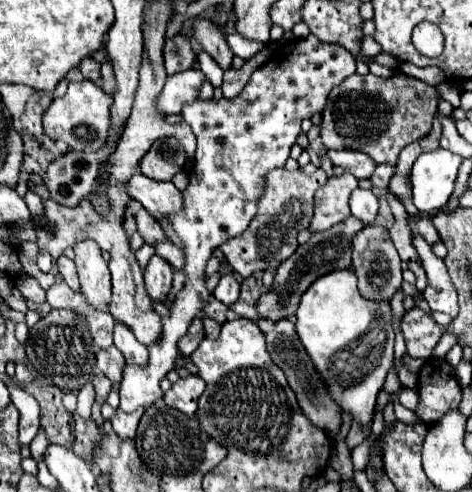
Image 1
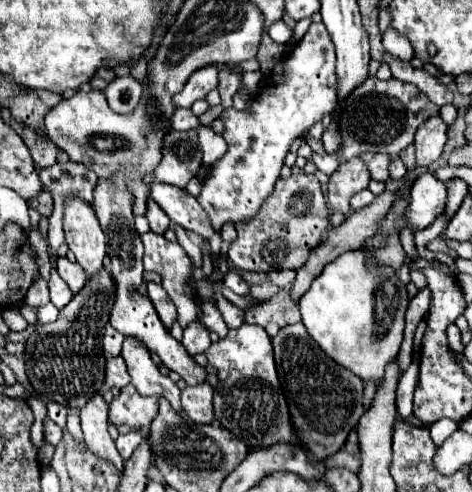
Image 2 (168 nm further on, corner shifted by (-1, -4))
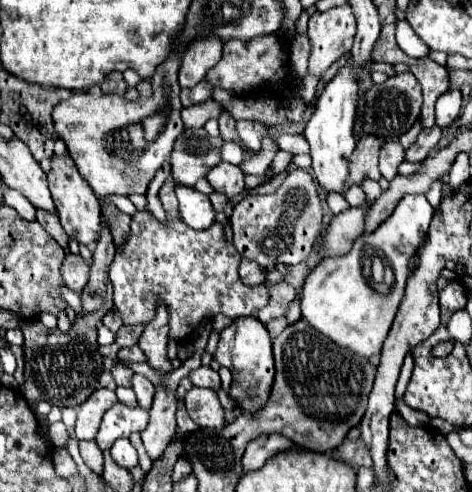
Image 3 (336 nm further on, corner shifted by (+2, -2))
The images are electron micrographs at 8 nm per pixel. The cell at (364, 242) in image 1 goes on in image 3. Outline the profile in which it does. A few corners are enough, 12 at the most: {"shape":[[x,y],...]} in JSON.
{"shape":[[417,121],[407,133],[401,135],[403,149],[415,143],[423,125]]}

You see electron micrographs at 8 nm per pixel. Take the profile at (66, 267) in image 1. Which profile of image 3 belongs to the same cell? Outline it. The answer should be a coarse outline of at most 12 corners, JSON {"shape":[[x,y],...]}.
{"shape":[[69,253],[61,265],[69,289],[81,293],[89,281],[89,265]]}

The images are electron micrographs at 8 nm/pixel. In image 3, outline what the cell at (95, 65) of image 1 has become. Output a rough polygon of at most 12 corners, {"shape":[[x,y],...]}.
{"shape":[[119,71],[101,83],[103,93],[125,95],[127,83]]}

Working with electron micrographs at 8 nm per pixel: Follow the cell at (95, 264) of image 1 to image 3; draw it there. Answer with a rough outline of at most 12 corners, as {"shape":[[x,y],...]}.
{"shape":[[69,155],[47,171],[67,235],[93,247],[101,205]]}

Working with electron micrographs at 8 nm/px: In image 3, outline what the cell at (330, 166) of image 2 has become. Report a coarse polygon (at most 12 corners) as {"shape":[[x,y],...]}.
{"shape":[[278,150],[270,164],[271,178],[287,169],[292,154]]}

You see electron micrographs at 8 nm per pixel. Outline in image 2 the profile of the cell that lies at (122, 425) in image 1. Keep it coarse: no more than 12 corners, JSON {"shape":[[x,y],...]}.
{"shape":[[140,429],[116,439],[122,459],[130,459],[142,441]]}

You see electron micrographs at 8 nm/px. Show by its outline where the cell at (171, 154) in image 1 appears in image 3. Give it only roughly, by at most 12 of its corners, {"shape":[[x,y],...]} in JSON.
{"shape":[[185,129],[171,153],[173,179],[193,187],[221,163],[223,139]]}

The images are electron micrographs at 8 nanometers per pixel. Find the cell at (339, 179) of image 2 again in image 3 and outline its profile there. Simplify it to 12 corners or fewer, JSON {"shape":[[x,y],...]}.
{"shape":[[363,135],[351,155],[345,189],[365,177],[379,181],[385,139]]}

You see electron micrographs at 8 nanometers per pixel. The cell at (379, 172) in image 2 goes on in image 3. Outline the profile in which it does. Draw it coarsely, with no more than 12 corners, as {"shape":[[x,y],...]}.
{"shape":[[399,141],[385,143],[379,157],[381,175],[391,181],[405,159]]}

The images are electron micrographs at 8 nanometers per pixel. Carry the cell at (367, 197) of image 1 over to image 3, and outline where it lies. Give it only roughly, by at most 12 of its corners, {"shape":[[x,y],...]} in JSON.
{"shape":[[359,185],[345,191],[345,199],[351,207],[365,203],[365,193]]}

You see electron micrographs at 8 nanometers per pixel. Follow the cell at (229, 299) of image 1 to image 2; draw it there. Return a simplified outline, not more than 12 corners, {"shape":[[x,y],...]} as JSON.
{"shape":[[236,271],[224,275],[224,285],[238,295],[250,293],[246,283]]}

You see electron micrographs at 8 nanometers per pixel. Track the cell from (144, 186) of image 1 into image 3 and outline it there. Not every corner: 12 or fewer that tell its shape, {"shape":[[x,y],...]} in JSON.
{"shape":[[177,187],[179,215],[193,229],[207,229],[215,211],[207,195]]}

